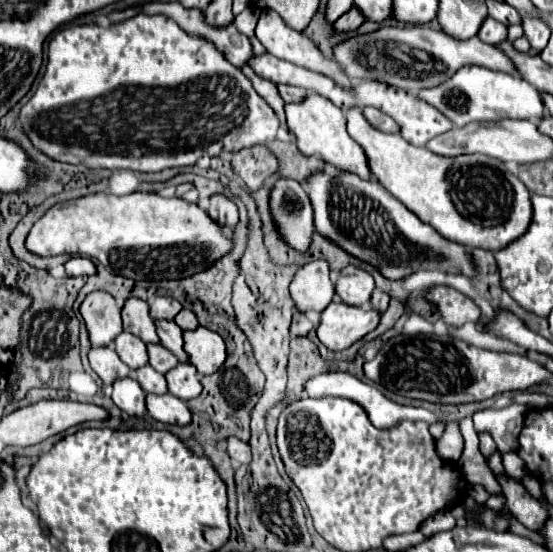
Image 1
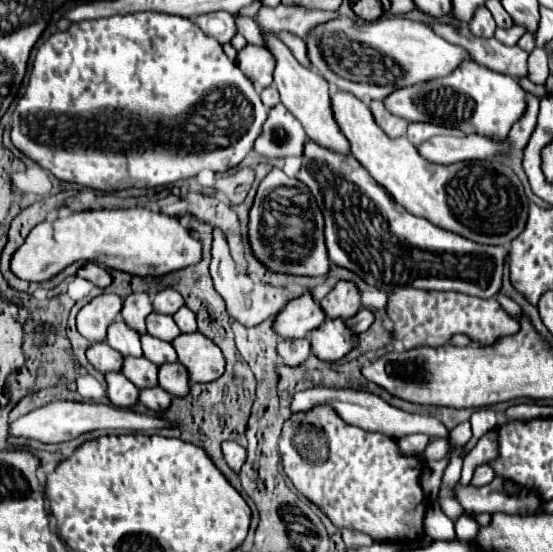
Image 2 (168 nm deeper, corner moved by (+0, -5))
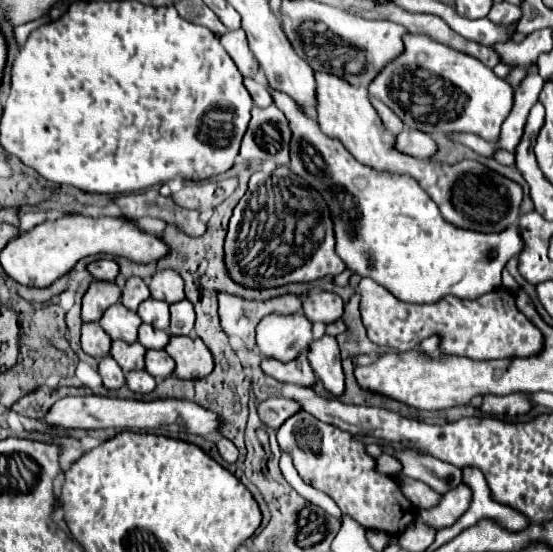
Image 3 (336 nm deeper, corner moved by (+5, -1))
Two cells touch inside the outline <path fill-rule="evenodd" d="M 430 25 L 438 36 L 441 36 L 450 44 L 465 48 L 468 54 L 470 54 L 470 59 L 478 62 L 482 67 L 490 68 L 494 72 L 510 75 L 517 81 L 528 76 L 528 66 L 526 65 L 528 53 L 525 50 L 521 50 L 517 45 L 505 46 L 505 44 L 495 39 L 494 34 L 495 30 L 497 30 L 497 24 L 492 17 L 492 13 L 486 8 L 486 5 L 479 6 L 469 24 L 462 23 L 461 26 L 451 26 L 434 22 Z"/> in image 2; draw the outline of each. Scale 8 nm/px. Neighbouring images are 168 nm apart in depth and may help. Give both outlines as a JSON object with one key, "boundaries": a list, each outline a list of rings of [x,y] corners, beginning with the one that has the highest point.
{"boundaries":[[[[486,5],[479,6],[468,25],[470,33],[477,38],[495,38],[497,24]]],[[[434,22],[430,25],[438,36],[450,44],[465,48],[470,54],[470,59],[478,62],[482,67],[510,75],[517,81],[528,76],[526,65],[528,53],[521,50],[519,46],[505,46],[495,38],[477,38],[470,33],[467,23],[462,23],[461,26],[451,26]]]]}

